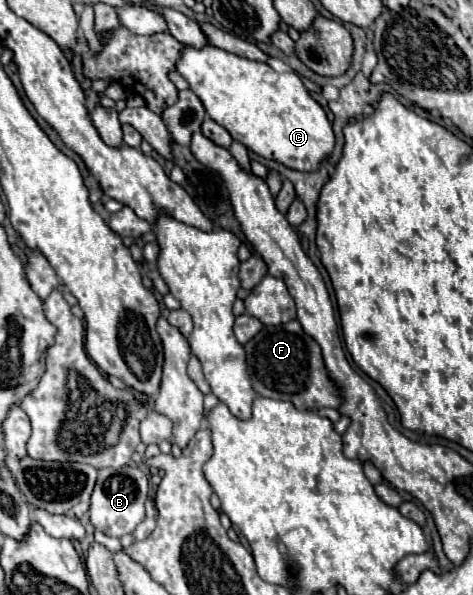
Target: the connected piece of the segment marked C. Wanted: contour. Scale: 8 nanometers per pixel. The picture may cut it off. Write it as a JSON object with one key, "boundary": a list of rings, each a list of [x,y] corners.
{"boundary":[[[185,45],[177,71],[203,101],[207,115],[253,153],[295,171],[317,171],[333,153],[335,135],[327,113],[305,89],[297,73],[275,73],[267,63],[249,61],[215,45],[193,49]]]}

